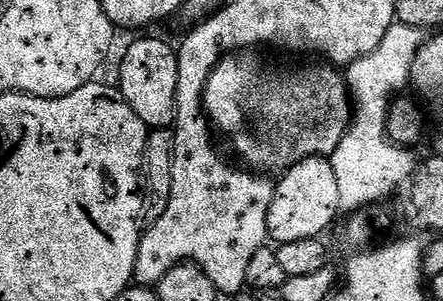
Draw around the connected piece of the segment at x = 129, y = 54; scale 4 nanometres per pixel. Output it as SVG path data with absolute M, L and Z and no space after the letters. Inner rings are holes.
M138 38L126 50L118 66L117 89L132 112L144 120L150 130L173 127L176 120L176 80L178 79L178 51L162 38Z

